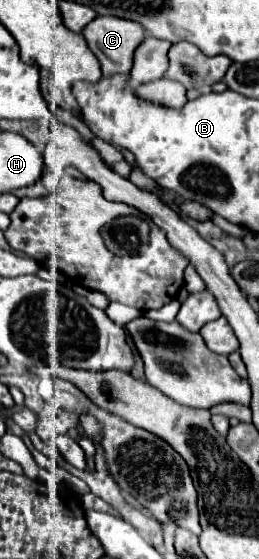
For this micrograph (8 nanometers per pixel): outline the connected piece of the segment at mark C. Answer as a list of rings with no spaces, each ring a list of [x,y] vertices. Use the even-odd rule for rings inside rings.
[[[97,16],[87,24],[83,36],[101,64],[105,78],[111,74],[129,74],[133,66],[133,52],[143,42],[145,30],[131,20],[115,16]]]

